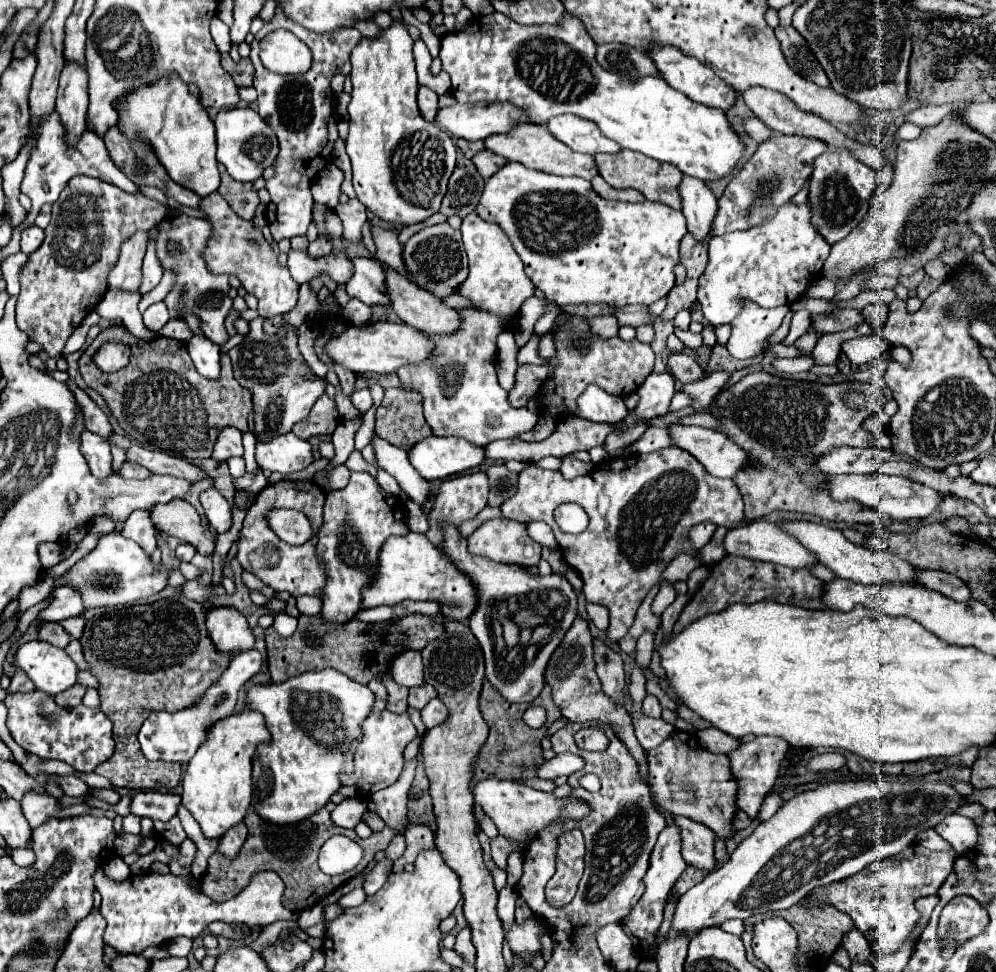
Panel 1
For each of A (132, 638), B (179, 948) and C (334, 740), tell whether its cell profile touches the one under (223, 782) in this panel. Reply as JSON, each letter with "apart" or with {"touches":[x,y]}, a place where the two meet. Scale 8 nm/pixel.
{"A":{"touches":[181,773]},"B":"apart","C":{"touches":[256,749]}}

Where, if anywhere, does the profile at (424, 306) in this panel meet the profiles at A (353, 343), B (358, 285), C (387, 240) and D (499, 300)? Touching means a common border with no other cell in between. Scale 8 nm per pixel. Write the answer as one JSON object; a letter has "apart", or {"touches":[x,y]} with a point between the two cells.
{"A":{"touches":[412,326]},"B":{"touches":[384,284]},"C":{"touches":[393,268]},"D":{"touches":[453,331]}}

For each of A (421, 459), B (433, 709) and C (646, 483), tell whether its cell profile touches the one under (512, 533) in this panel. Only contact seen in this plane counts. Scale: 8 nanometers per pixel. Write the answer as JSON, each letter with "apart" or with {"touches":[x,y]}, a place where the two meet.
{"A":"apart","B":"apart","C":{"touches":[516,520]}}

